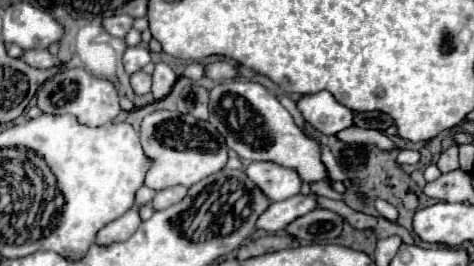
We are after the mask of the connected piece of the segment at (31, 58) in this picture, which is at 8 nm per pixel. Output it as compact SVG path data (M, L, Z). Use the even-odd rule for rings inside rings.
M26 50L22 60L24 60L28 66L32 66L32 68L40 68L40 70L44 70L44 68L52 68L52 66L58 64L58 60L56 60L48 50Z

